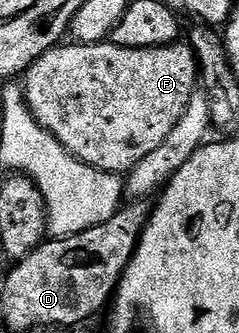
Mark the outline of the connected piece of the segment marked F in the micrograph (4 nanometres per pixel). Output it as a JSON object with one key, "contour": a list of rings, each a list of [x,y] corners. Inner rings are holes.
{"contour":[[[64,42],[51,48],[22,77],[24,103],[34,119],[74,158],[103,172],[126,174],[146,154],[158,150],[174,130],[198,84],[198,65],[191,43],[177,42],[164,48],[123,48],[111,42]]]}

